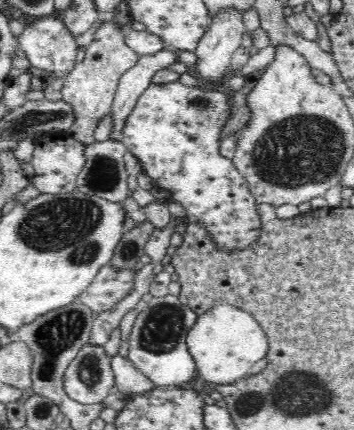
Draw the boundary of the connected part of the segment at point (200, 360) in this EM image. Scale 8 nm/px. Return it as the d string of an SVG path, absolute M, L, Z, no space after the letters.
M218 305L209 308L205 313L197 315L194 324L187 330L186 350L194 363L195 374L200 380L209 382L210 385L228 385L246 377L251 367L262 358L266 358L267 338L261 326L250 314L230 305Z

